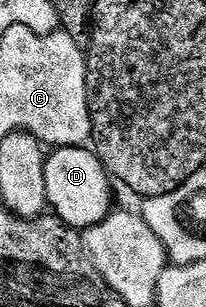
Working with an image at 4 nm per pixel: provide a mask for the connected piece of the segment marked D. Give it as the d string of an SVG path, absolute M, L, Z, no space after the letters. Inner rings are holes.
M88 147L53 148L45 157L43 179L46 183L46 202L52 215L59 217L69 228L84 230L95 226L106 220L114 207L111 177L96 151Z

